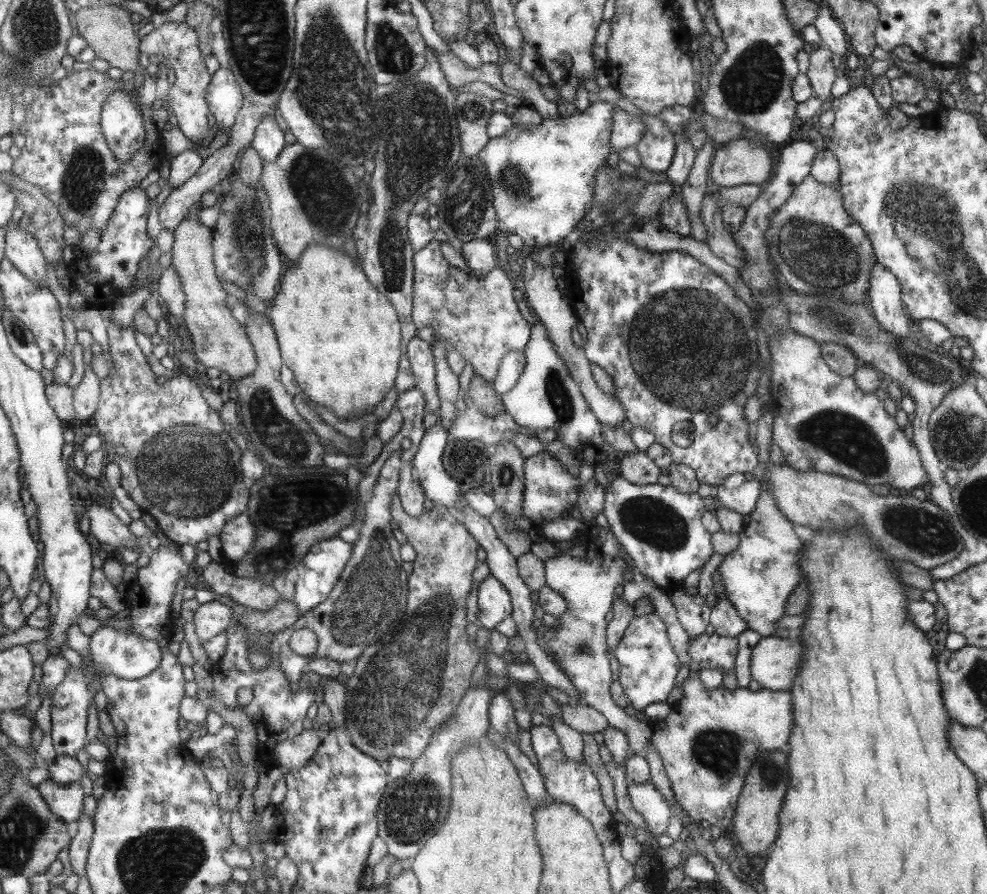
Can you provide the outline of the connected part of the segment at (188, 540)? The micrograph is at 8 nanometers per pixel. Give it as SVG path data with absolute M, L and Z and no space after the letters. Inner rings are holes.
M118 324L110 325L110 340L111 340L111 351L114 361L116 361L117 368L112 370L110 377L103 380L103 395L102 403L100 403L100 409L93 418L93 425L96 432L103 436L105 445L109 448L109 462L119 464L123 470L123 488L129 493L136 504L141 508L144 514L149 514L154 517L158 524L159 534L174 543L191 544L196 547L198 542L207 541L210 536L219 536L220 532L224 530L225 526L234 521L237 517L242 515L242 512L248 510L248 500L250 500L250 490L244 486L242 482L242 474L238 468L238 458L242 456L242 450L234 444L234 440L230 438L230 434L222 428L222 420L218 416L218 412L214 412L208 402L202 398L200 394L200 388L190 380L188 375L185 375L180 369L178 373L169 380L170 384L156 384L157 376L154 376L154 372L150 370L146 358L142 349L136 342L136 325L130 325L130 327L122 328ZM118 446L125 446L127 451L124 455L118 455L116 448Z

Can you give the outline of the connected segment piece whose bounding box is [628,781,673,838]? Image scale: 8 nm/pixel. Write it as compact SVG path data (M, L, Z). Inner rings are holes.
M650 781L646 783L630 782L628 795L633 808L646 820L646 828L652 835L658 838L661 834L666 833L673 810L655 784Z

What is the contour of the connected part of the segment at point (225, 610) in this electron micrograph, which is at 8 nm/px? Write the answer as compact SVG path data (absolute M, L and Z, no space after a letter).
M210 601L199 606L194 613L195 631L202 645L218 633L225 632L229 623L234 622L232 608L222 602Z

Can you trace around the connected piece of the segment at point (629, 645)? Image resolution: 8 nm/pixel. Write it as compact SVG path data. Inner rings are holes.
M654 612L632 619L622 641L613 650L613 658L619 664L617 681L622 685L629 705L636 710L644 711L650 702L664 702L676 686L680 659L676 658L668 642L664 622Z

